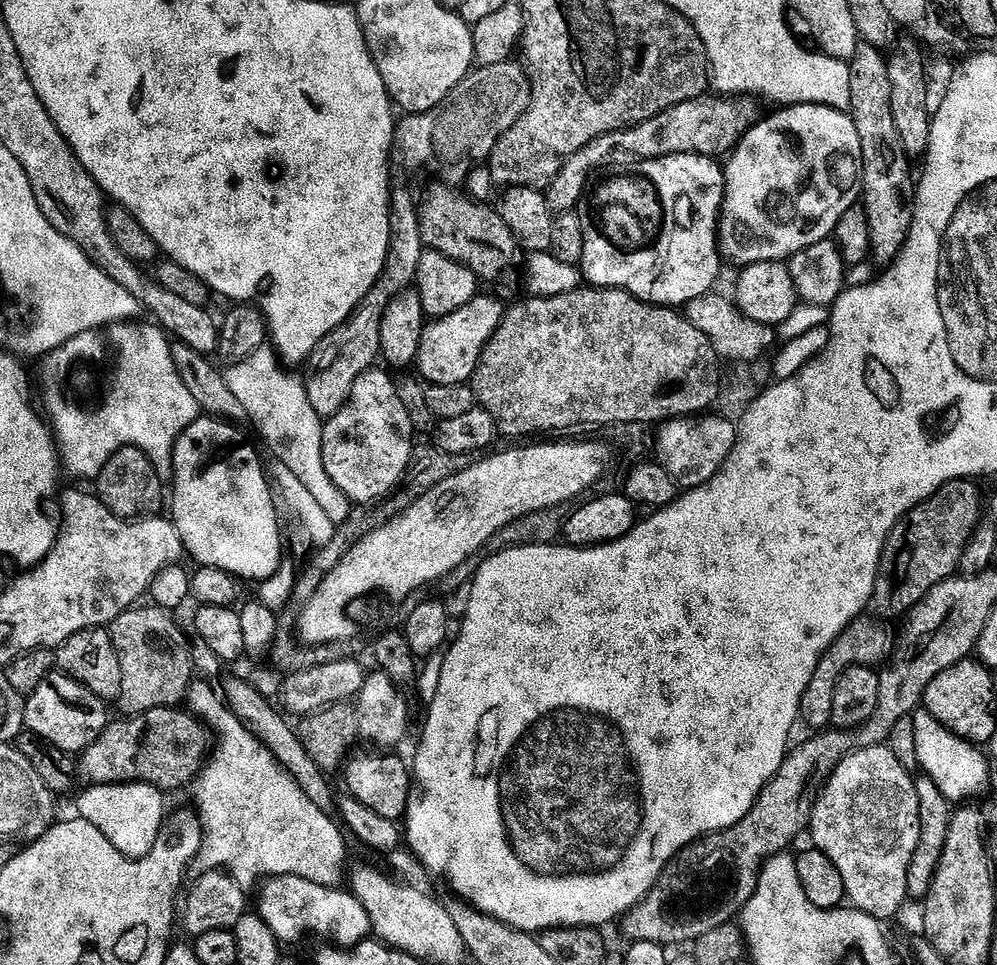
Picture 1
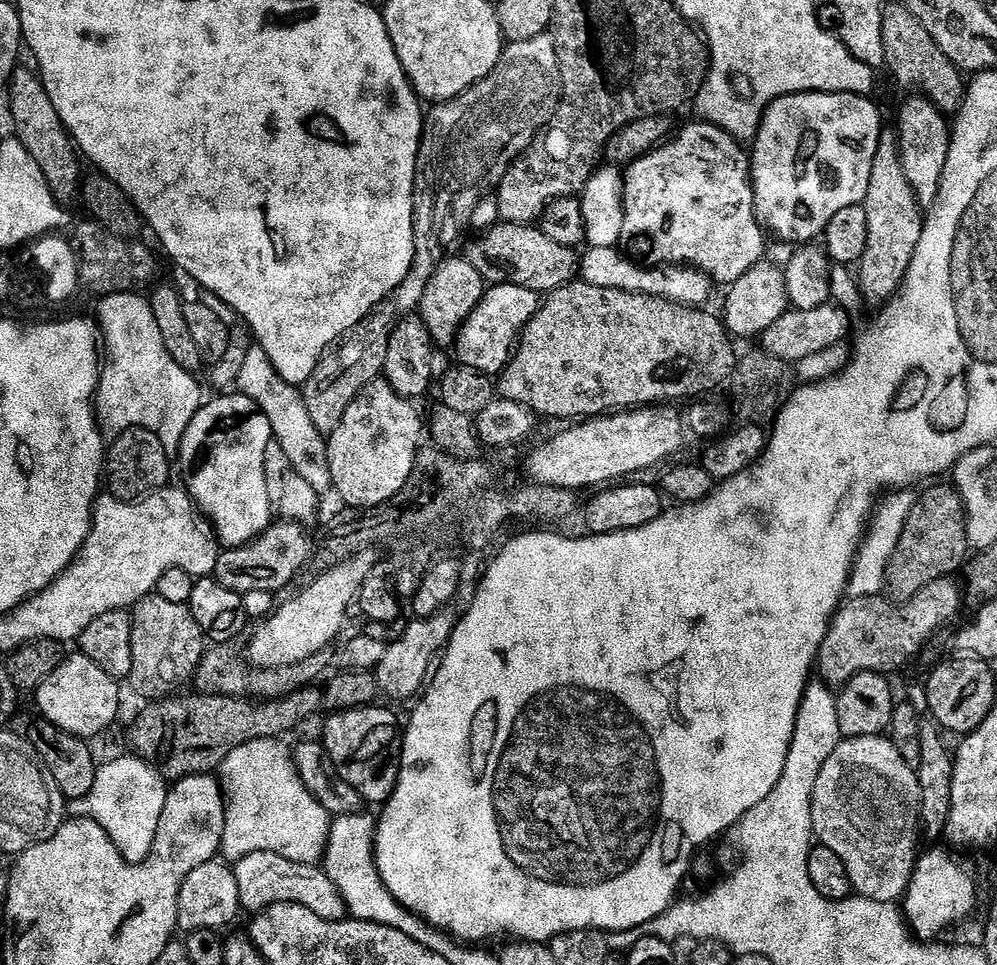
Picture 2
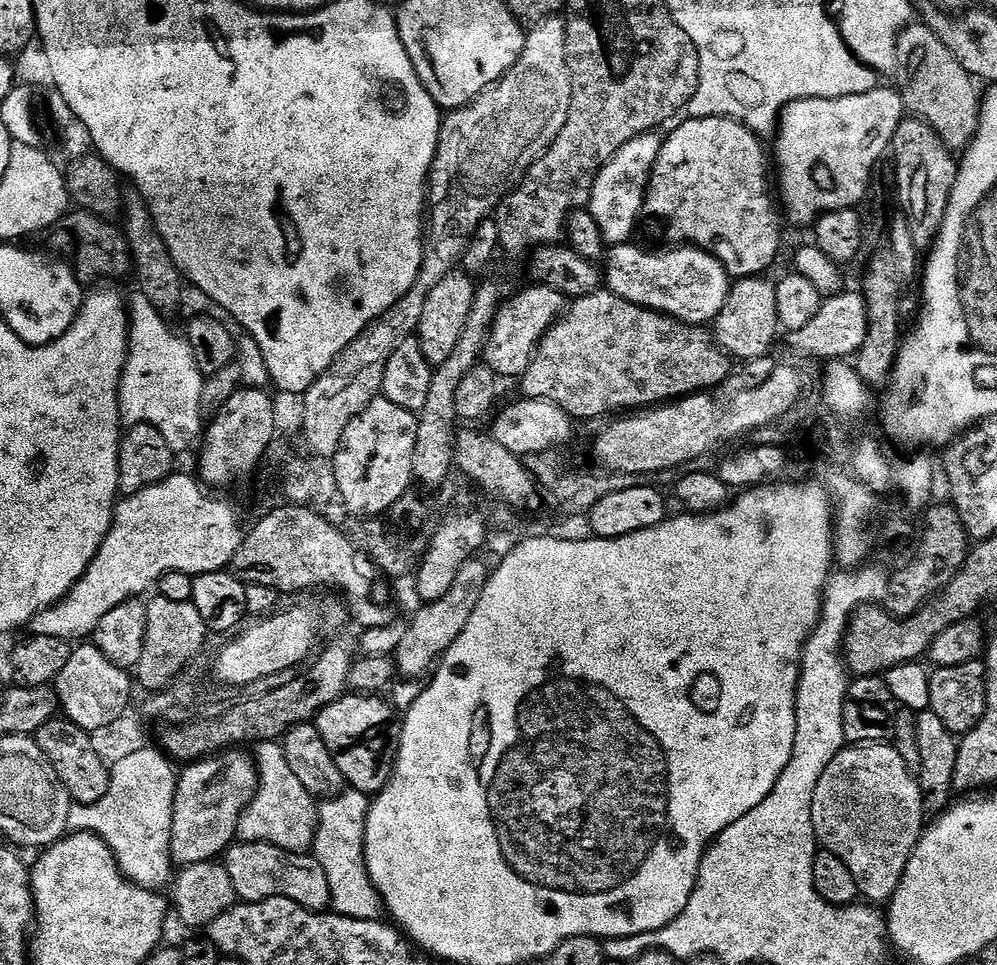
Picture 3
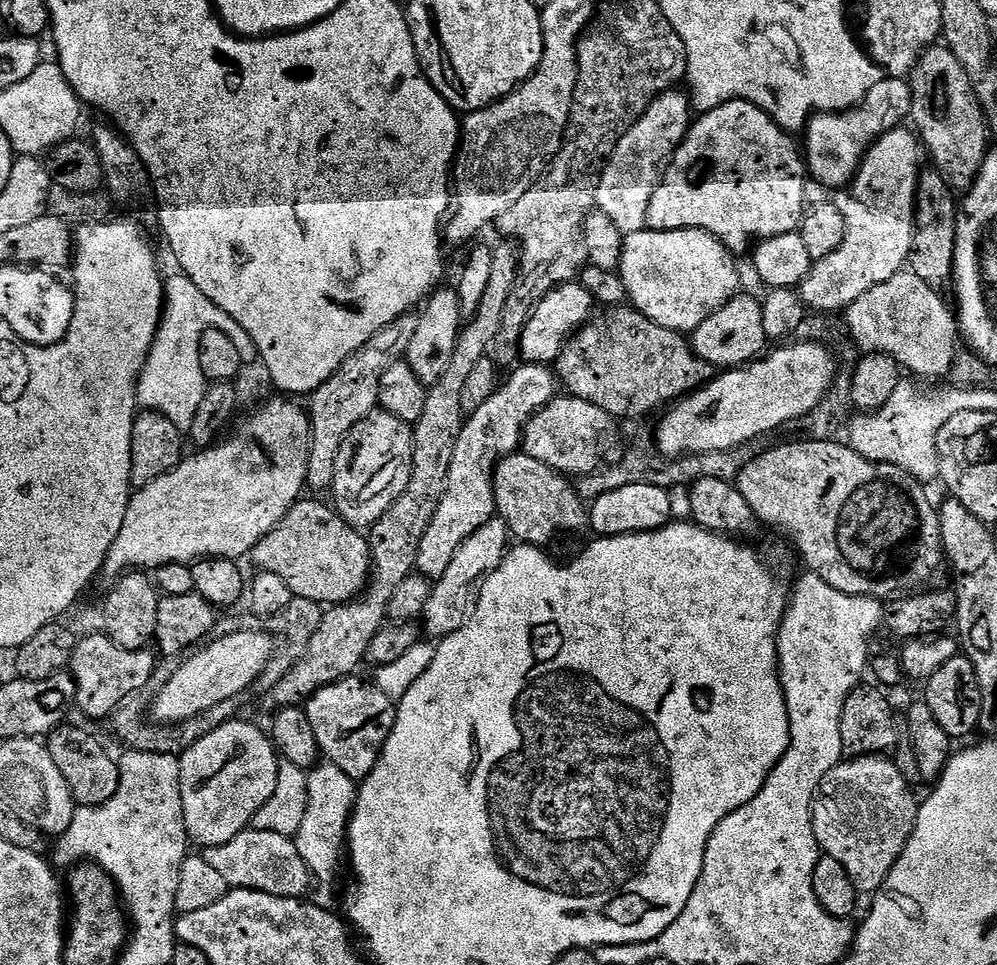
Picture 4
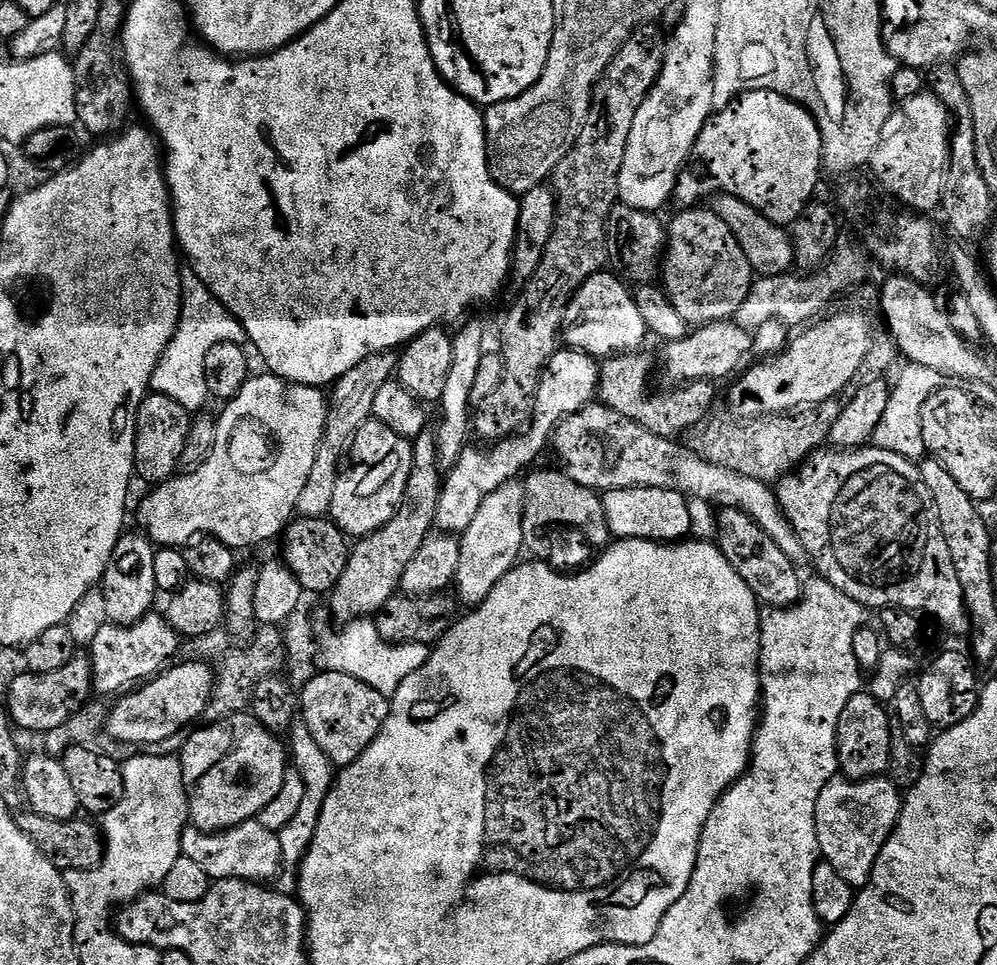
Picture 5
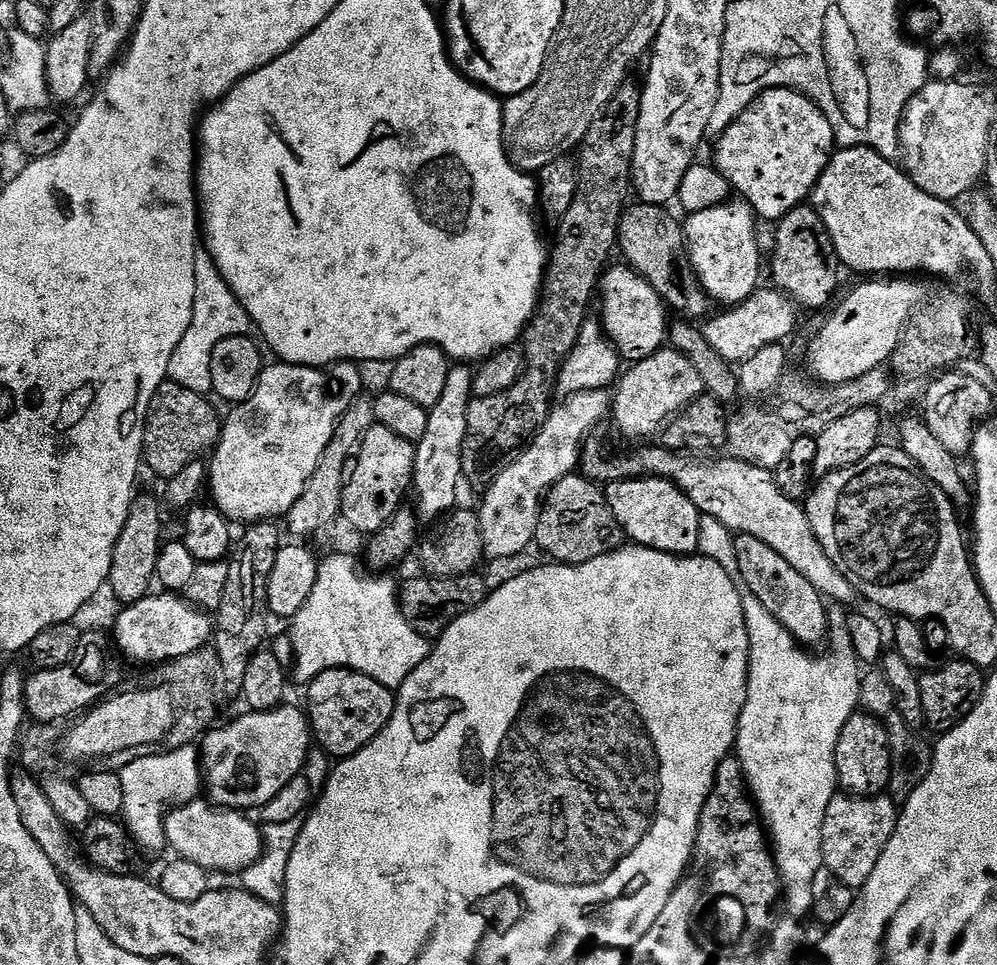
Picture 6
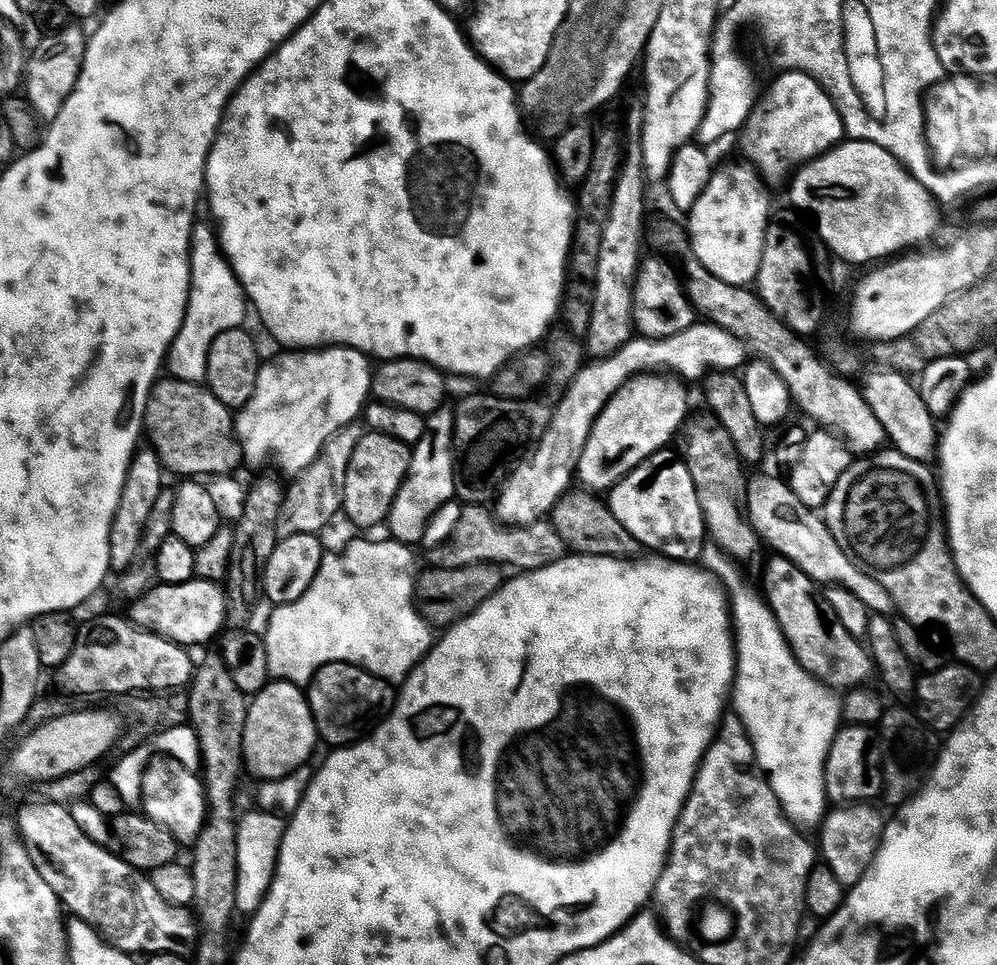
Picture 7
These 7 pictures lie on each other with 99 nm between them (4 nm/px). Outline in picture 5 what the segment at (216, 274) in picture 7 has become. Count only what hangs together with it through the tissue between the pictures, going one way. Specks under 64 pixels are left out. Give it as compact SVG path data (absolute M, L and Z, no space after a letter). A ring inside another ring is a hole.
M190 266L181 271L180 294L180 324L154 370L151 391L174 398L186 406L188 412L196 414L210 400L206 386L206 354L210 354L210 350L222 342L244 346L249 343L249 339L242 322L236 320L236 315L208 289L206 282L202 282L202 278L198 278Z

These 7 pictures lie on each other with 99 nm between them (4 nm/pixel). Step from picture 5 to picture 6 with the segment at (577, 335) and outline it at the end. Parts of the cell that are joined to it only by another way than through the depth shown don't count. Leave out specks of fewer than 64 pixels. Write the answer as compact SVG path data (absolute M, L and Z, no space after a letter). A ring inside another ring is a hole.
M609 267L600 277L598 319L604 325L604 332L608 335L608 339L616 345L617 352L625 361L645 360L665 347L668 339L670 312L660 295L633 268L619 267Z

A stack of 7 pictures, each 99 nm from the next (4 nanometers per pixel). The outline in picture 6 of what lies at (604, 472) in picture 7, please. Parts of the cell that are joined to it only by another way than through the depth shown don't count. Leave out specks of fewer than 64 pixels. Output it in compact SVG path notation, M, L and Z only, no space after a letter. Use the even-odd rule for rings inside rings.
M665 346L650 358L637 360L632 368L619 377L610 404L611 419L616 419L616 428L628 440L640 440L661 431L677 412L687 408L693 400L705 395L704 383L684 353Z

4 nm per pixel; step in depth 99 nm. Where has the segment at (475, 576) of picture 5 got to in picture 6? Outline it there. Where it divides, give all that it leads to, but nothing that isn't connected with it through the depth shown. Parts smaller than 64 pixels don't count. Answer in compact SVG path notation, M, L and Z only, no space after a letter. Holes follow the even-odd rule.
M603 388L593 392L576 392L561 399L527 447L508 467L496 473L495 482L488 485L483 493L484 501L478 507L487 559L508 560L533 547L542 501L548 495L549 488L577 471L582 460L582 449L590 436L588 431L609 412L610 396Z

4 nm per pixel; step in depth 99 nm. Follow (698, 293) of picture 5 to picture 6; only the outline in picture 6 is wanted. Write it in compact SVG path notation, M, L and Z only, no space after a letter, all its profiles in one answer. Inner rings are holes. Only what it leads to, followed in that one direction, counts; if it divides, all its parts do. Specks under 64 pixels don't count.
M732 198L725 203L715 205L712 209L691 213L687 219L683 221L686 260L691 264L692 271L696 273L698 283L713 301L721 300L724 306L741 304L762 284L760 281L760 244L756 241L758 217L754 209L744 199Z

